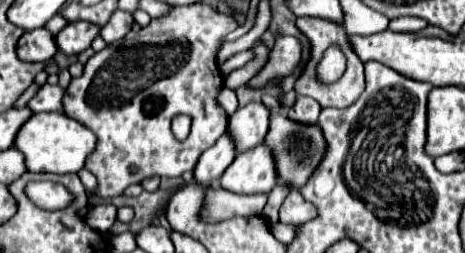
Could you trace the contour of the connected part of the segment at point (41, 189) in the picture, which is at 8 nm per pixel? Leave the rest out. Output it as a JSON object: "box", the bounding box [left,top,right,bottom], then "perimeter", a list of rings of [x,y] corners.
{"box":[26,181,72,210],"perimeter":[[[31,181],[26,194],[36,206],[44,210],[62,210],[72,202],[72,194],[62,184],[51,181]]]}

